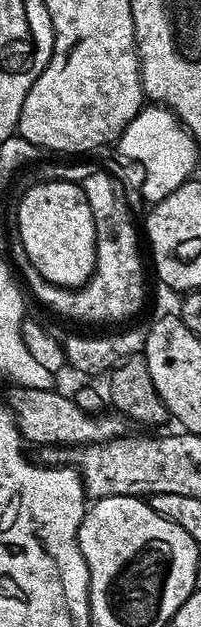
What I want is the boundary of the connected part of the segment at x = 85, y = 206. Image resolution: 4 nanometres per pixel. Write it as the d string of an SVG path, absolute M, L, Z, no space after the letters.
M41 181L25 193L25 201L17 205L17 233L21 236L24 256L31 259L37 273L52 285L62 285L64 289L78 289L89 282L97 262L97 232L91 215L91 207L84 198L80 184L73 181Z

